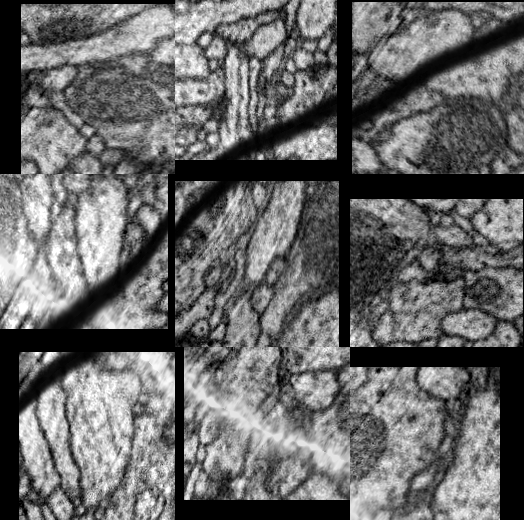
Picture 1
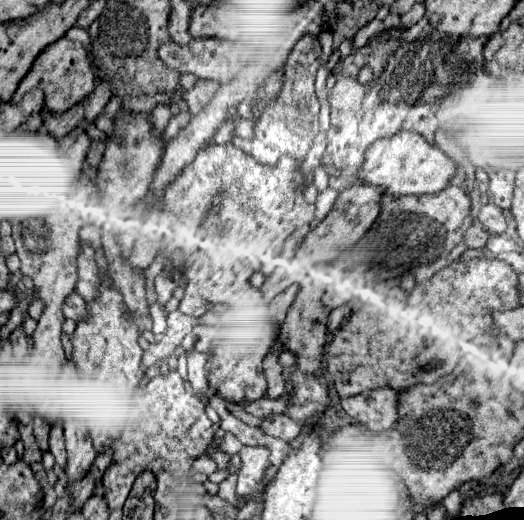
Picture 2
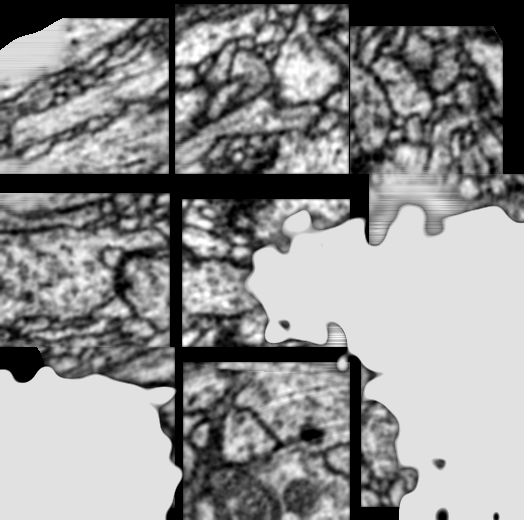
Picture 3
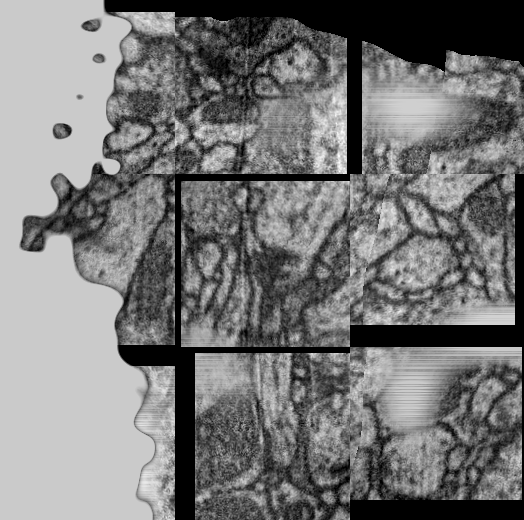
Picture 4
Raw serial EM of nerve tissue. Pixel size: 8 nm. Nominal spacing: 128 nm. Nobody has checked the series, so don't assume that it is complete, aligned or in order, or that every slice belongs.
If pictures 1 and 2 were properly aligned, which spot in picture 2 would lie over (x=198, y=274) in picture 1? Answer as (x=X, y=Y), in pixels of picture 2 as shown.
(x=257, y=279)

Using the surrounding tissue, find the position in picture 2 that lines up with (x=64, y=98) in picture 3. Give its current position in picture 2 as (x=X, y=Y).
(x=31, y=321)

